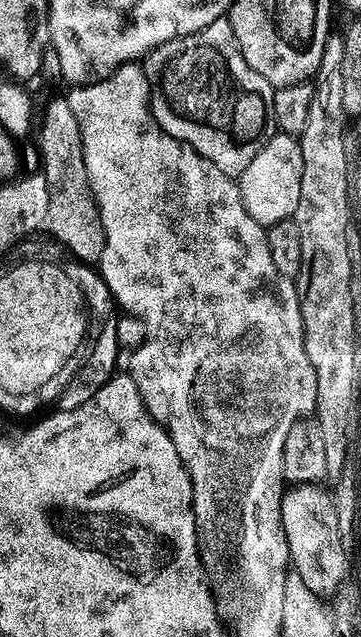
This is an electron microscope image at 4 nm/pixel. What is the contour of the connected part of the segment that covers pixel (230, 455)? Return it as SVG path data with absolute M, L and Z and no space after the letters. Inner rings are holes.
M127 62L125 66L120 67L118 70L112 71L107 78L101 78L99 82L90 82L87 86L73 87L65 95L68 100L68 104L72 108L72 116L76 118L76 124L80 130L80 136L82 137L82 147L84 148L84 168L88 172L88 180L90 181L90 187L94 193L94 202L98 206L100 212L100 220L102 221L102 227L104 228L104 246L102 248L102 257L98 259L96 266L100 271L102 278L108 284L108 288L112 292L115 303L119 307L122 306L127 315L132 318L139 318L144 328L146 329L146 338L143 340L142 345L137 347L133 351L134 354L130 358L130 366L128 366L128 373L132 376L132 380L136 384L138 389L138 395L142 397L142 403L145 404L146 410L154 418L154 421L162 426L166 430L166 434L172 440L172 444L176 448L176 452L188 476L190 477L190 484L192 486L192 508L194 509L194 536L196 539L196 550L202 560L203 570L212 570L212 572L236 572L236 578L240 574L240 580L236 580L236 590L238 592L280 592L278 588L285 586L285 578L288 573L288 563L290 561L290 553L288 552L288 544L286 543L286 537L284 536L284 528L282 527L282 507L277 497L270 498L274 494L274 489L278 485L283 485L284 471L282 469L282 461L284 460L284 444L288 438L288 432L292 427L299 425L301 414L310 414L314 409L314 401L316 400L316 380L314 373L311 370L311 365L308 364L308 358L303 348L303 340L301 333L301 321L292 317L292 310L286 307L286 302L282 298L278 298L278 290L274 285L280 282L280 276L276 272L276 268L272 264L272 256L268 252L268 244L266 243L266 230L257 222L252 220L252 216L248 216L248 212L244 208L244 204L240 200L240 192L238 191L237 181L231 175L220 172L220 168L216 168L210 163L207 158L200 156L194 151L194 149L186 143L176 140L172 136L168 136L162 131L160 127L154 122L154 114L150 110L150 89L148 88L148 80L146 79L146 71L138 62Z

